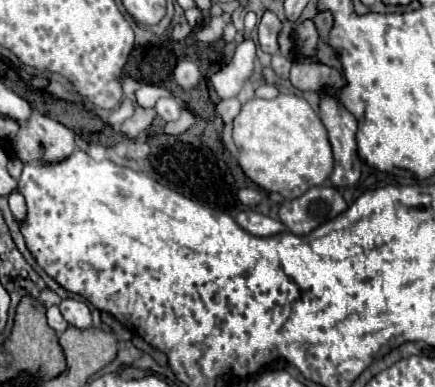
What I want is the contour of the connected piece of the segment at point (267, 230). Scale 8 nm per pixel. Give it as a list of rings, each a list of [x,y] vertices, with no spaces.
[[[242,211],[242,213],[238,213],[236,223],[244,231],[248,231],[248,233],[252,233],[256,237],[270,237],[270,235],[282,233],[286,229],[280,221],[276,221],[276,219],[268,217],[268,215],[256,213],[256,211]]]

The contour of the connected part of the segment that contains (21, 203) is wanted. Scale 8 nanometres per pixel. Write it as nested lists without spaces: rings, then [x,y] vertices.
[[[12,193],[12,197],[8,197],[8,203],[10,203],[10,211],[14,213],[16,221],[24,223],[26,221],[26,201],[20,193]]]

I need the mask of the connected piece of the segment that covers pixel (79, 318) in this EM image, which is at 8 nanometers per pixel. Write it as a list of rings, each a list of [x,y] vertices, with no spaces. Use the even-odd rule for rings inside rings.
[[[64,299],[60,303],[60,313],[62,317],[78,329],[88,329],[92,325],[92,317],[90,317],[90,309],[84,301],[76,301],[76,299]]]

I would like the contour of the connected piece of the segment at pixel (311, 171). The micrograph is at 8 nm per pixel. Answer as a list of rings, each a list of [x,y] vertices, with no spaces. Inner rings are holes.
[[[278,95],[276,99],[250,99],[234,119],[234,143],[242,171],[262,189],[296,199],[310,187],[322,185],[334,167],[332,147],[326,127],[314,109],[298,95]]]

